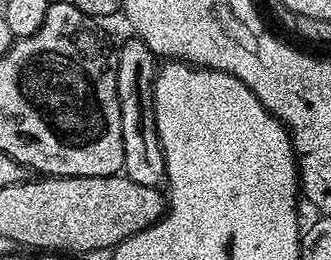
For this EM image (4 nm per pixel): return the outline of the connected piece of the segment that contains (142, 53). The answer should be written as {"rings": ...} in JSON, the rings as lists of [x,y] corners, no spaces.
{"rings":[[[129,38],[129,43],[118,47],[116,60],[116,88],[118,105],[122,117],[122,153],[124,170],[122,174],[138,185],[159,188],[165,182],[164,154],[158,141],[156,118],[152,108],[152,86],[158,70],[157,56],[140,39]]]}

